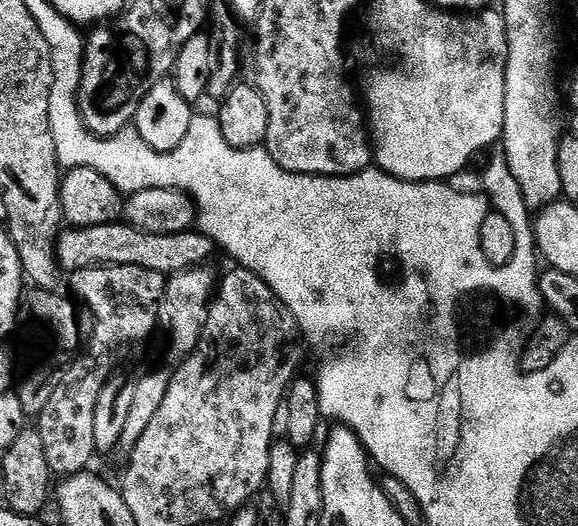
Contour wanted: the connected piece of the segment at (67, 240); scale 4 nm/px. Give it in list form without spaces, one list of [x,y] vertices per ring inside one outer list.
[[[118,221],[94,227],[62,230],[57,241],[57,262],[66,272],[86,271],[92,267],[118,267],[135,265],[139,269],[151,269],[155,273],[172,277],[193,267],[206,266],[215,252],[215,244],[200,229],[183,233],[160,235],[147,233],[128,221]]]

